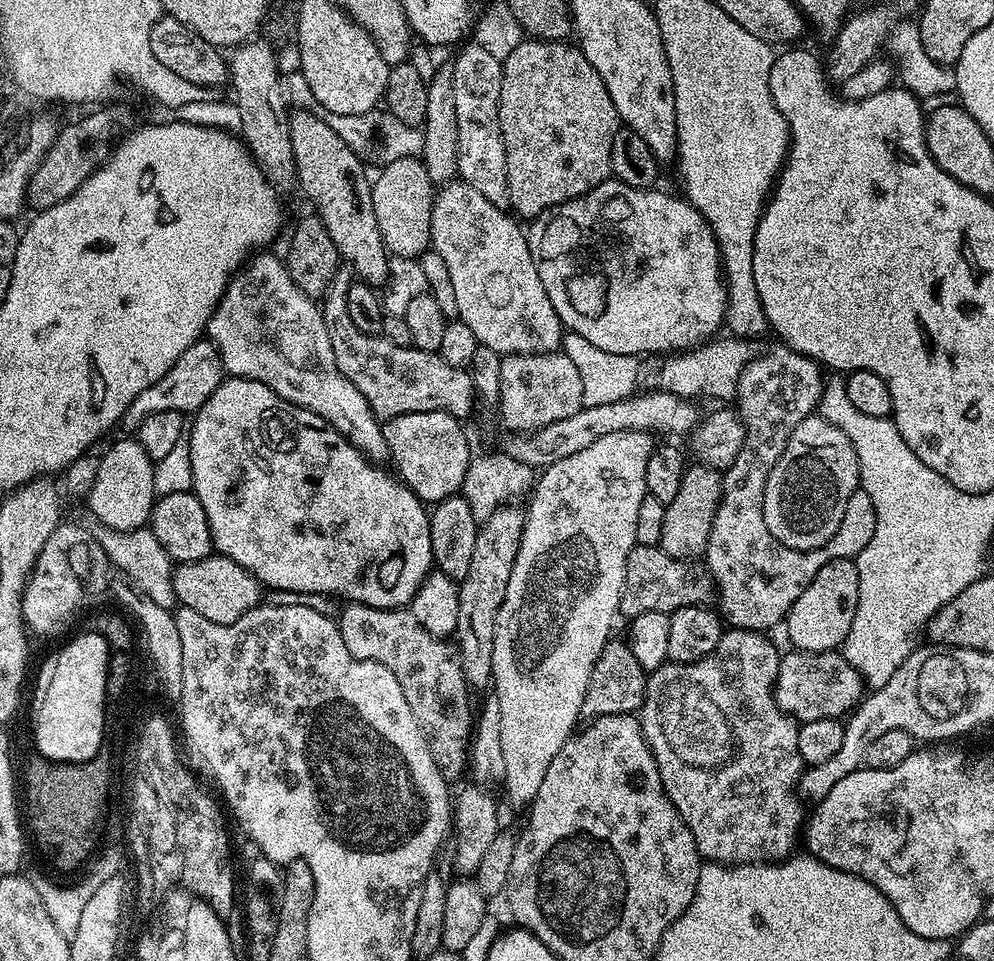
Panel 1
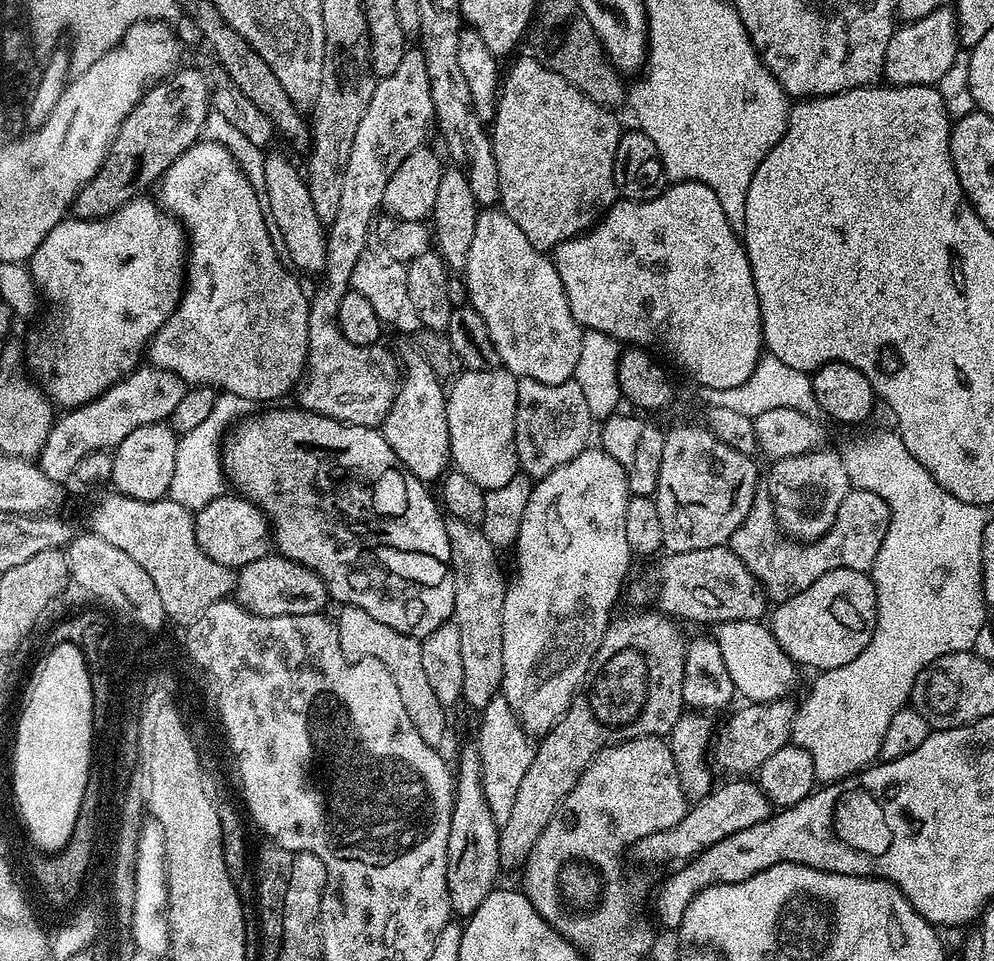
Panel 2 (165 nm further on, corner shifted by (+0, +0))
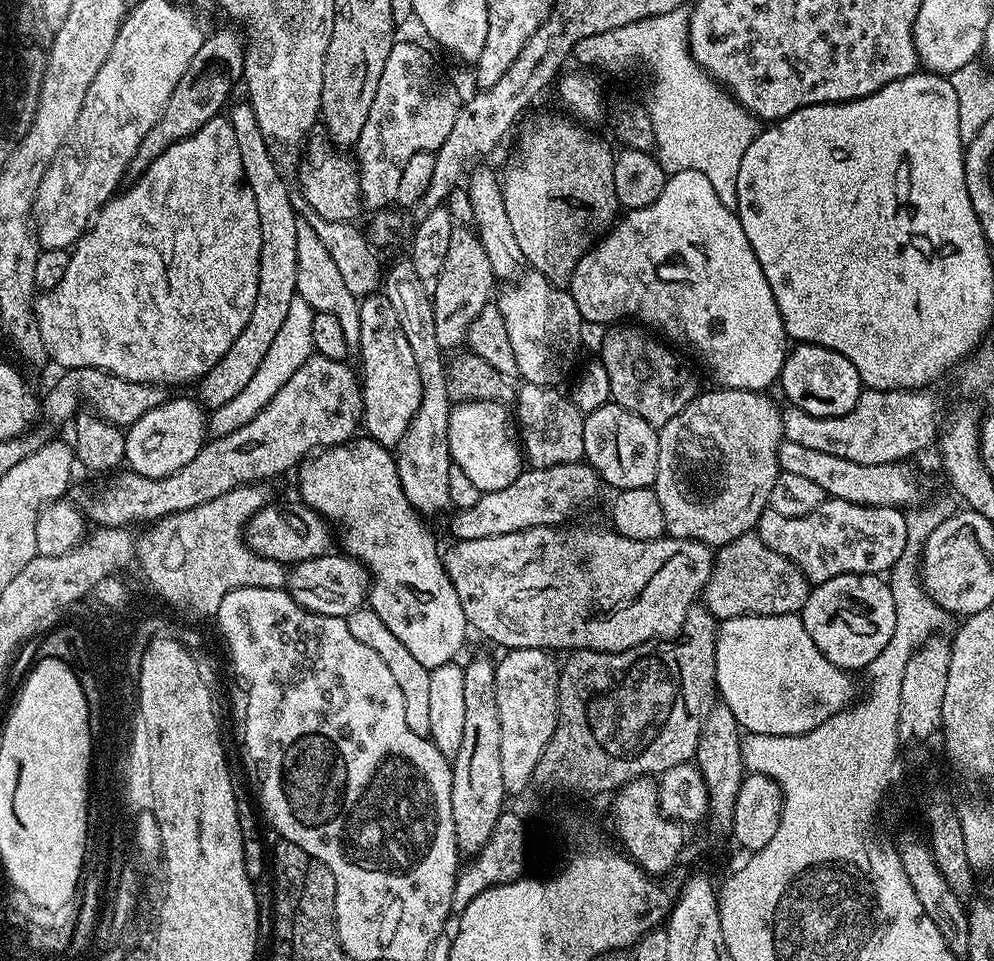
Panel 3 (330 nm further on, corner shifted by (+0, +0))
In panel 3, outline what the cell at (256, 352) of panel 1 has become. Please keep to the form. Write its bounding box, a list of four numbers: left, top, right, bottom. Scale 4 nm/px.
[35,115,262,386]

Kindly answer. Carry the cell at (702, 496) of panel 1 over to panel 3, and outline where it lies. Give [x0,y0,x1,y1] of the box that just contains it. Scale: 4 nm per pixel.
[654,386,784,550]

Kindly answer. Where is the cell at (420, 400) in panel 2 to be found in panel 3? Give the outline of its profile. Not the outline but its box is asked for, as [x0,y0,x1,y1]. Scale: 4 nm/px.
[358,294,422,448]

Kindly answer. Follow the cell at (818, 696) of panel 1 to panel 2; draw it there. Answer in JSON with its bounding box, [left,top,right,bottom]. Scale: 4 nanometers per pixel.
[712,699,798,778]

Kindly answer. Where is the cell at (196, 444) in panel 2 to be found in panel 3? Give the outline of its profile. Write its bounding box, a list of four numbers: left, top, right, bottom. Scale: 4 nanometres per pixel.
[210,296,316,437]

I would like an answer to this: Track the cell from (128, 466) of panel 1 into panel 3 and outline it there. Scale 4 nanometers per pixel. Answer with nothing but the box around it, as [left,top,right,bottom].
[124,398,206,478]

